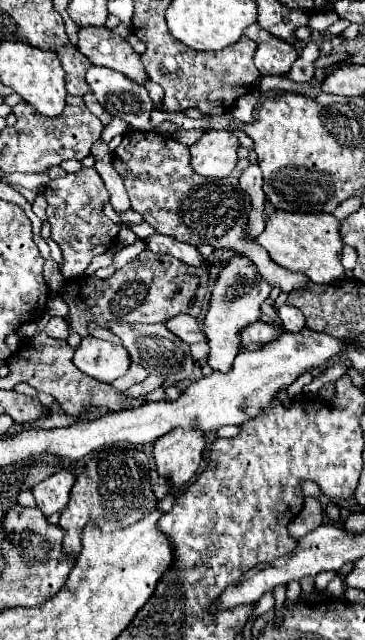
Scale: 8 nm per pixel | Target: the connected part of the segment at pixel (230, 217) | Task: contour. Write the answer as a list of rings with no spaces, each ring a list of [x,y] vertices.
[[[127,131],[121,145],[115,149],[113,167],[121,175],[125,189],[131,199],[131,209],[139,211],[145,221],[157,229],[157,233],[171,235],[179,241],[197,245],[213,245],[235,249],[241,255],[247,255],[263,279],[277,287],[281,293],[291,293],[295,289],[309,287],[309,279],[301,273],[285,271],[285,267],[271,261],[269,253],[263,251],[257,241],[245,233],[251,213],[251,199],[239,187],[239,175],[249,165],[249,159],[239,159],[233,173],[225,179],[201,177],[195,171],[187,169],[187,151],[189,147],[175,141],[171,135],[159,135],[155,131]]]

